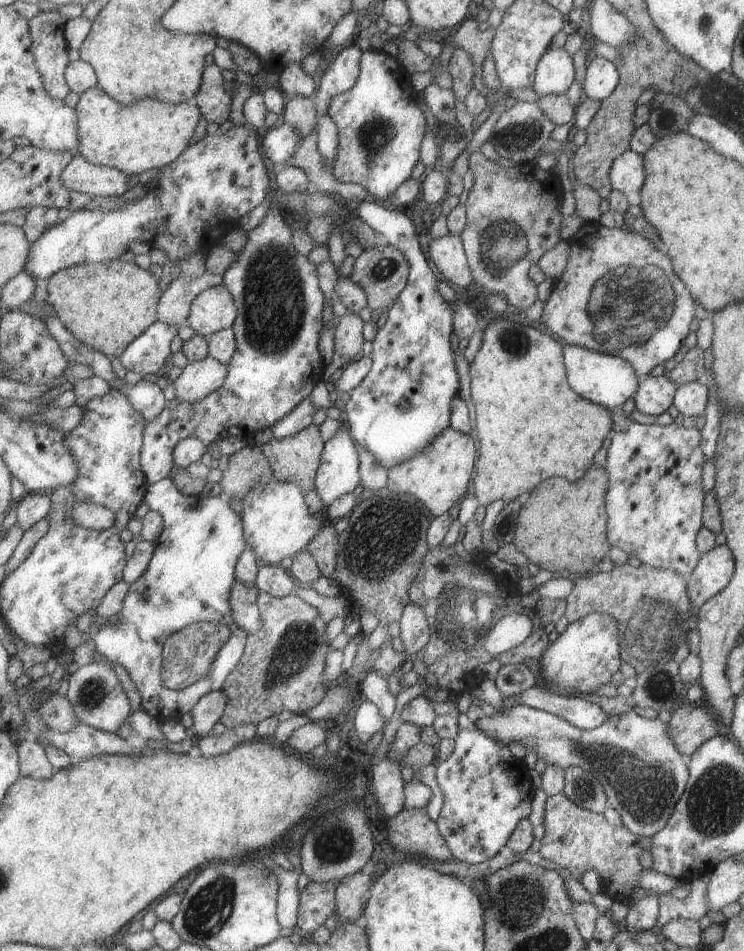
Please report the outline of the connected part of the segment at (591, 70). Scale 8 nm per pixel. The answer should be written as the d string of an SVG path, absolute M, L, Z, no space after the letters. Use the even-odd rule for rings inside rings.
M593 56L587 65L582 86L584 98L602 102L619 86L619 68L607 59Z

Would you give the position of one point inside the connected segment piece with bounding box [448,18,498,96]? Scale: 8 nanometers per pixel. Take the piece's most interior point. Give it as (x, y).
(478, 44)

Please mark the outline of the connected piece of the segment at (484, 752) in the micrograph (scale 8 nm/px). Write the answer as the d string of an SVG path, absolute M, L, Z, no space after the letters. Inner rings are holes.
M468 713L460 714L459 720L461 734L456 739L455 754L448 761L437 763L437 779L445 793L445 806L436 822L454 857L475 865L498 856L508 845L520 824L533 814L538 789L534 786L528 762L524 758L516 758L510 746L483 732Z

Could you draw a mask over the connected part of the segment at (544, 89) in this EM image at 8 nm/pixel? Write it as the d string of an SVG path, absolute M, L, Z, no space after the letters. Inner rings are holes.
M551 48L540 62L534 89L540 96L567 94L576 79L575 56L566 48Z

